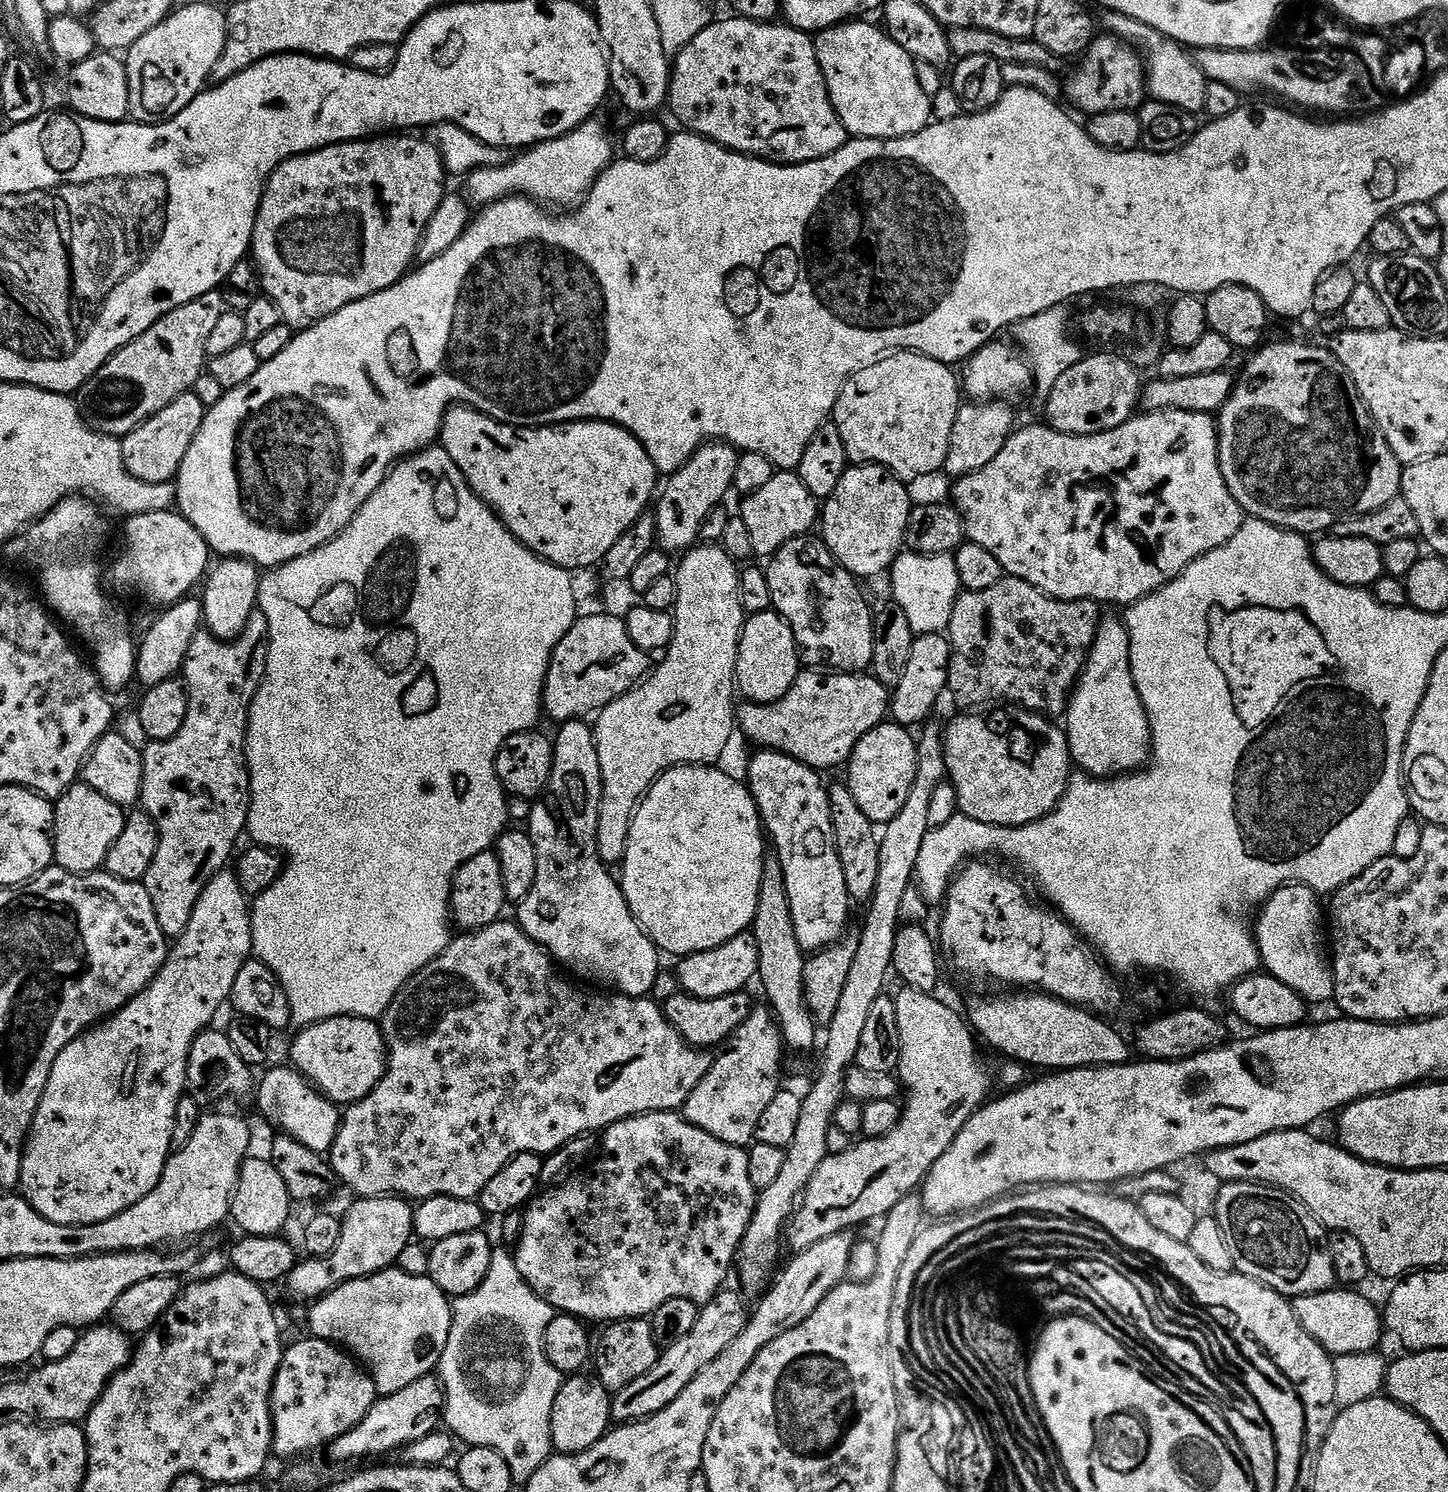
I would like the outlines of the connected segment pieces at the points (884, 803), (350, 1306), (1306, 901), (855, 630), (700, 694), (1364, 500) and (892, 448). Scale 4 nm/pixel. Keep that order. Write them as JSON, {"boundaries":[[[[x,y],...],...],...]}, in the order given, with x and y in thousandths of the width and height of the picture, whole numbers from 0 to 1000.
{"boundaries":[[[[611,484],[597,493],[586,509],[584,525],[590,532],[590,538],[593,538],[595,546],[598,546],[602,552],[610,554],[620,548],[620,543],[623,543],[626,535],[628,535],[628,527],[631,527],[631,519],[634,516],[634,496],[630,493],[622,485]]],[[[275,849],[249,858],[239,859],[226,866],[213,877],[215,877],[213,879],[213,890],[215,892],[213,893],[218,897],[227,898],[242,907],[256,922],[262,936],[275,934],[275,932],[280,932],[283,926],[299,922],[304,916],[305,905],[308,905],[308,897],[311,897],[312,875],[310,869],[298,855],[280,854]]],[[[887,592],[879,599],[878,603],[873,604],[866,619],[866,633],[870,636],[870,643],[875,653],[883,655],[883,658],[888,658],[891,664],[907,674],[912,673],[914,670],[919,671],[923,666],[919,633],[916,629],[916,611],[915,609],[914,611],[912,609],[912,603],[912,601],[907,595],[903,595],[901,592]]],[[[559,358],[543,363],[543,366],[540,366],[540,369],[537,369],[536,372],[532,373],[531,378],[533,379],[530,379],[529,383],[532,390],[534,408],[538,410],[547,420],[547,424],[556,446],[568,446],[570,448],[579,450],[599,451],[602,447],[604,441],[603,408],[599,408],[599,405],[597,403],[593,393],[591,392],[593,391],[592,387],[585,383],[575,373],[568,361],[564,360],[563,362],[562,360],[563,359]]],[[[484,364],[479,366],[472,371],[470,377],[466,381],[465,385],[468,393],[468,403],[465,408],[465,415],[467,416],[467,424],[464,426],[464,429],[461,431],[460,436],[458,438],[459,443],[456,446],[450,448],[449,452],[444,457],[439,459],[436,464],[427,467],[424,471],[421,471],[418,475],[415,475],[410,483],[410,490],[412,491],[412,502],[413,503],[413,511],[416,513],[416,527],[417,527],[417,534],[414,538],[414,545],[413,546],[413,572],[416,575],[417,578],[421,580],[427,580],[432,572],[432,567],[435,562],[435,554],[436,548],[439,546],[445,534],[450,529],[452,523],[461,517],[463,515],[470,513],[492,513],[495,511],[494,509],[503,501],[503,498],[506,496],[506,491],[510,488],[510,475],[506,468],[509,468],[510,464],[507,460],[508,457],[508,444],[510,444],[510,433],[511,432],[511,426],[514,422],[515,411],[512,406],[511,400],[511,385],[512,381],[509,376],[506,375],[500,370],[500,368],[494,365]]],[[[887,228],[885,231],[874,230],[869,235],[865,235],[859,247],[859,250],[855,252],[851,261],[851,266],[843,272],[840,282],[840,293],[841,294],[841,307],[844,320],[847,320],[847,326],[849,331],[855,336],[855,339],[865,349],[874,349],[881,354],[889,354],[891,357],[898,358],[914,358],[922,355],[926,349],[930,349],[934,346],[943,346],[954,339],[957,336],[965,334],[967,332],[967,318],[968,312],[967,308],[960,302],[957,294],[950,286],[942,268],[938,264],[930,245],[924,243],[924,240],[916,233],[908,233],[906,231],[894,231],[892,228]]],[[[622,235],[599,244],[586,254],[574,281],[581,291],[588,311],[608,311],[625,323],[648,317],[653,310],[659,280],[663,277],[664,257],[657,246],[635,236]]]]}

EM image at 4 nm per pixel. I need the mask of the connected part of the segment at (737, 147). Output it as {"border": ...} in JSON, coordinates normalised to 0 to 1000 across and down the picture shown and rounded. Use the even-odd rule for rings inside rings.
{"border":[[[513,12],[506,13],[500,13],[498,16],[492,15],[488,17],[463,41],[464,54],[461,58],[461,70],[463,70],[463,73],[464,72],[465,76],[470,80],[469,85],[479,88],[481,91],[492,94],[494,97],[497,97],[506,102],[512,102],[513,105],[521,105],[526,107],[534,108],[537,110],[555,110],[557,107],[567,107],[569,105],[573,105],[579,101],[581,101],[581,98],[586,96],[587,92],[584,84],[581,84],[581,82],[573,68],[572,58],[568,52],[568,44],[565,44],[563,26],[559,22],[552,21],[550,19],[546,18],[541,15],[526,15],[524,13]]]}

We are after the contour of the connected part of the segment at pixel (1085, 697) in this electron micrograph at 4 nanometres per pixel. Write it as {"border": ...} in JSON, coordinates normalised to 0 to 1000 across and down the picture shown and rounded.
{"border":[[[760,415],[749,450],[740,462],[737,483],[740,511],[745,517],[755,521],[770,521],[789,515],[794,511],[796,490],[780,446],[778,418]]]}

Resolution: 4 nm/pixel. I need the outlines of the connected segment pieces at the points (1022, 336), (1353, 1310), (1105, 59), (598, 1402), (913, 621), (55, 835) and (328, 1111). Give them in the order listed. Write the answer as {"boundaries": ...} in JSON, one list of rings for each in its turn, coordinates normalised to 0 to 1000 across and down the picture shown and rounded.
{"boundaries":[[[[738,204],[726,206],[725,208],[720,208],[719,210],[714,211],[713,213],[709,213],[706,216],[700,218],[700,229],[704,232],[704,235],[710,239],[713,248],[714,264],[714,272],[715,275],[720,276],[724,269],[725,263],[728,261],[729,257],[739,245],[749,241],[750,236],[743,231],[743,228],[740,226],[739,217],[740,212]]],[[[939,865],[908,866],[904,869],[896,869],[892,871],[892,877],[896,881],[896,886],[922,910],[930,908],[950,907],[953,901],[953,895],[956,895],[957,888],[952,876],[950,877]]],[[[760,23],[755,26],[754,30],[745,41],[747,43],[741,47],[738,56],[736,54],[733,59],[734,64],[738,64],[744,76],[758,78],[767,74],[787,73],[791,66],[791,40],[785,34],[782,30],[773,24]]],[[[409,921],[393,922],[387,928],[385,937],[383,937],[380,950],[381,970],[387,976],[398,976],[400,973],[407,972],[407,969],[420,962],[423,952],[424,938],[419,929]]],[[[629,369],[622,369],[615,381],[617,404],[626,412],[628,422],[633,426],[654,424],[656,412],[659,412],[659,403],[664,396],[662,387],[660,372],[640,373]]],[[[57,524],[46,528],[41,536],[38,537],[37,541],[39,550],[36,554],[36,564],[39,570],[38,581],[45,582],[52,587],[70,584],[73,572],[76,572],[76,567],[79,567],[79,564],[81,564],[81,559],[84,559],[86,542],[82,542],[76,538],[76,535]]],[[[201,714],[197,716],[186,715],[182,722],[179,722],[178,729],[175,732],[175,738],[180,742],[180,745],[191,755],[191,757],[195,757],[195,761],[202,761],[206,765],[209,765],[209,768],[214,768],[214,771],[222,773],[229,773],[229,766],[232,765],[232,759],[235,757],[235,751],[236,745],[233,741],[230,740],[226,735],[224,735],[220,730],[215,729],[215,727],[209,719],[204,718]]]]}

